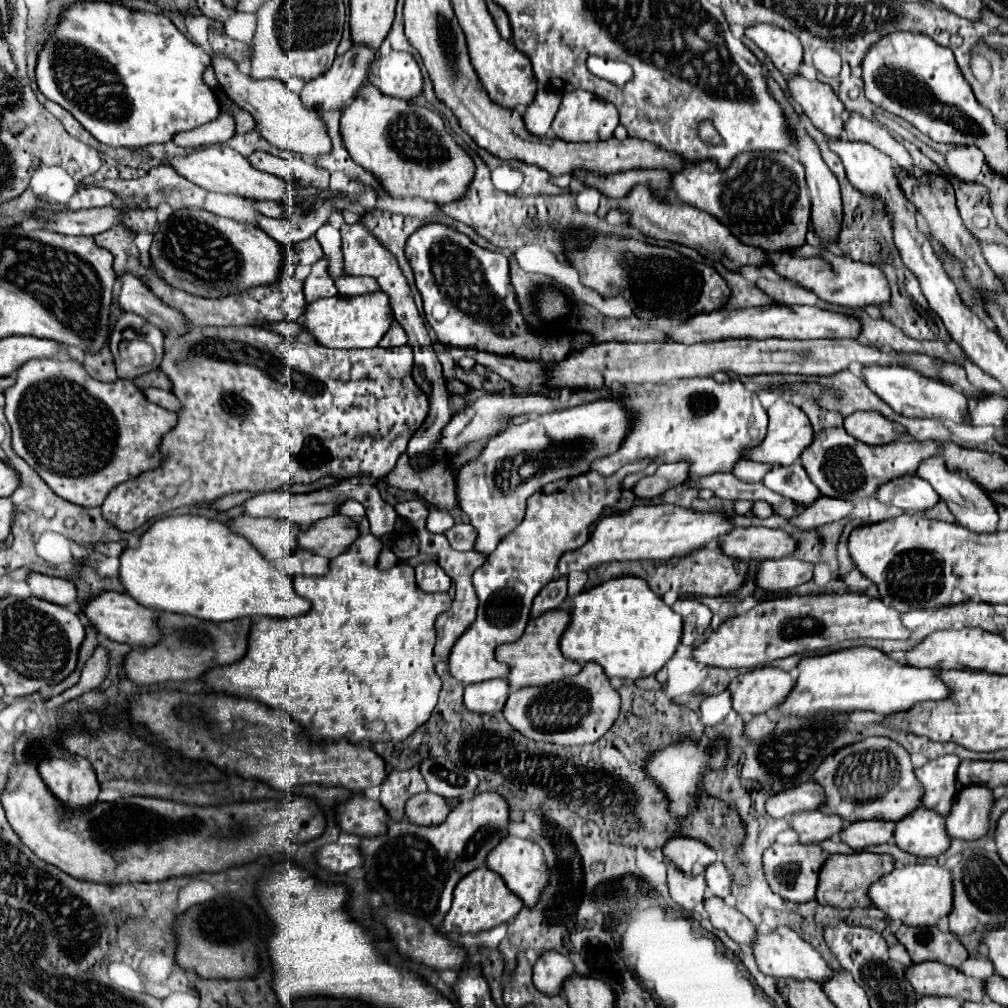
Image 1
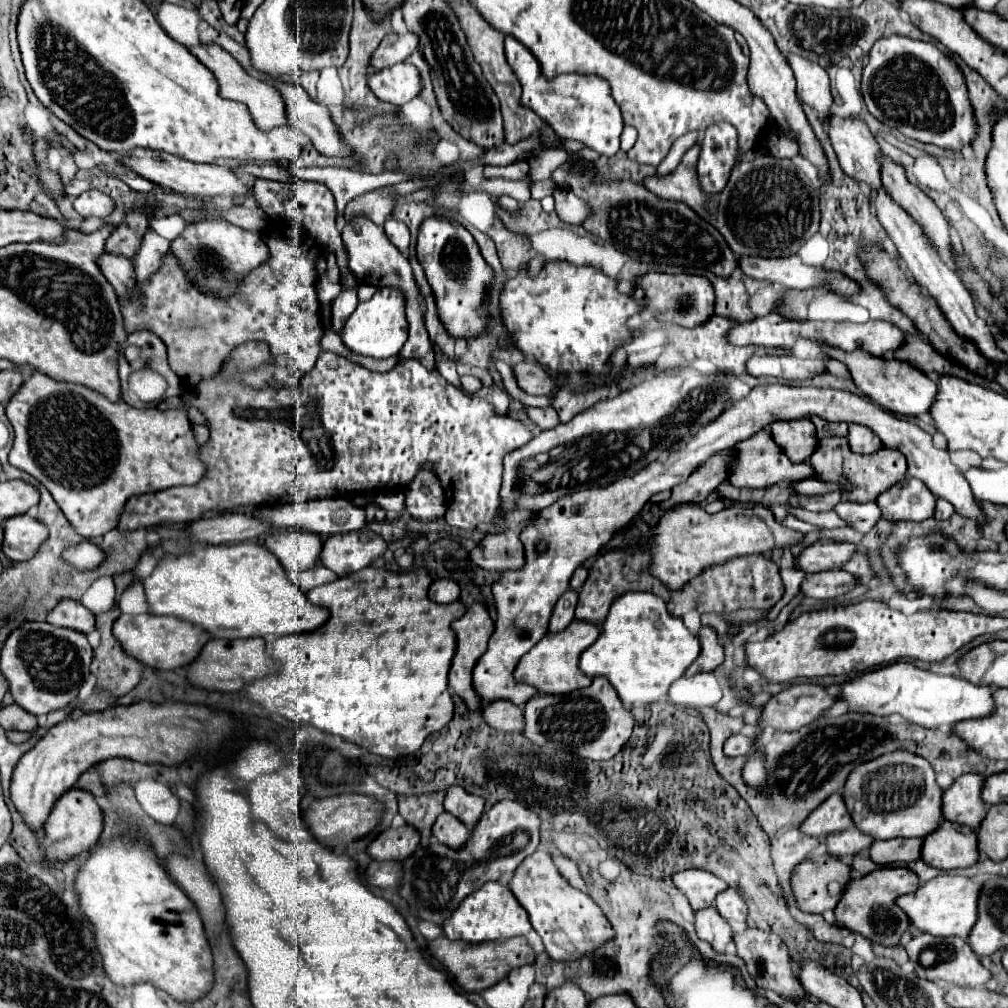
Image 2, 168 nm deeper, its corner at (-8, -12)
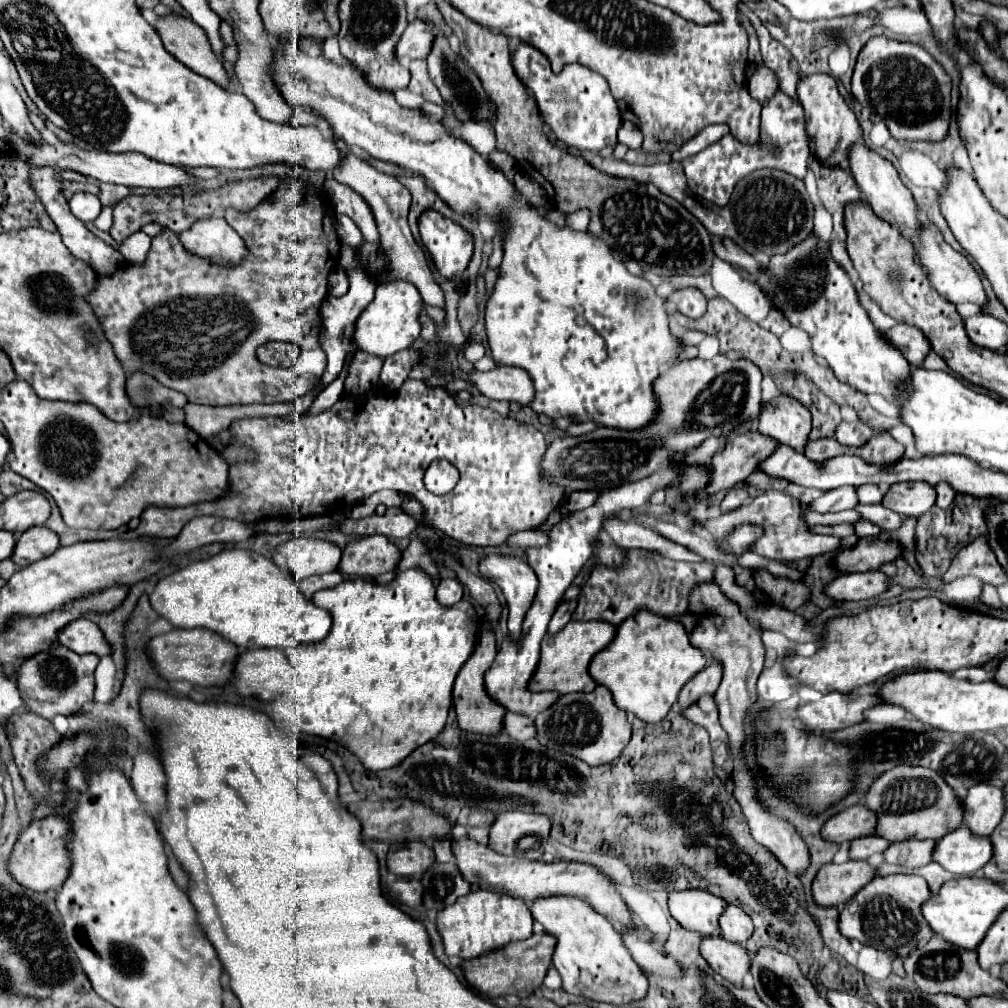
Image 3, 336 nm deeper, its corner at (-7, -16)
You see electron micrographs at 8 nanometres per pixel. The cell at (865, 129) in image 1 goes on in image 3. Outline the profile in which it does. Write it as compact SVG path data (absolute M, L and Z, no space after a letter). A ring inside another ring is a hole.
M924 224L924 228L920 228L920 232L914 236L916 242L916 250L918 250L918 258L922 262L922 266L928 270L930 274L930 282L932 286L946 296L952 304L962 304L962 302L972 302L978 304L980 308L988 306L988 294L982 286L982 280L978 276L978 272L974 270L974 266L966 260L964 254L956 252L950 244L944 242L940 230L932 224Z

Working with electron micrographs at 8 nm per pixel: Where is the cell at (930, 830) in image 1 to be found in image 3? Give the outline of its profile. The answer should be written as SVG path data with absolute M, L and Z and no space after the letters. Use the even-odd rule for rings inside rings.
M966 826L950 832L936 844L934 862L958 876L970 876L994 856L990 838L974 836Z

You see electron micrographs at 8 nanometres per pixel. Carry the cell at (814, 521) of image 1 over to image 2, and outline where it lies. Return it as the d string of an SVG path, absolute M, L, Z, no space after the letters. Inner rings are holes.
M841 500L835 506L835 512L839 514L841 520L845 520L849 524L849 528L853 528L853 530L857 530L861 534L869 532L875 526L875 522L881 518L881 512L879 512L875 502L853 504L853 502Z

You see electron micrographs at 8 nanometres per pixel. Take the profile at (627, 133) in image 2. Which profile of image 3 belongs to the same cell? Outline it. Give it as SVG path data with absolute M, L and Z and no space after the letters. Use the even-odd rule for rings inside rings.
M624 120L620 130L618 130L618 142L626 144L628 148L640 148L642 142L644 142L644 136L642 136L642 132L632 122Z

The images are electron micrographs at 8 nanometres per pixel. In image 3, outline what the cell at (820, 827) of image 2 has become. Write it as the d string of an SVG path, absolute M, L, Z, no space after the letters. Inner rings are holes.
M852 806L840 814L836 814L834 818L830 818L822 832L826 840L832 842L850 842L856 838L864 838L876 832L876 812L872 812L866 806Z

